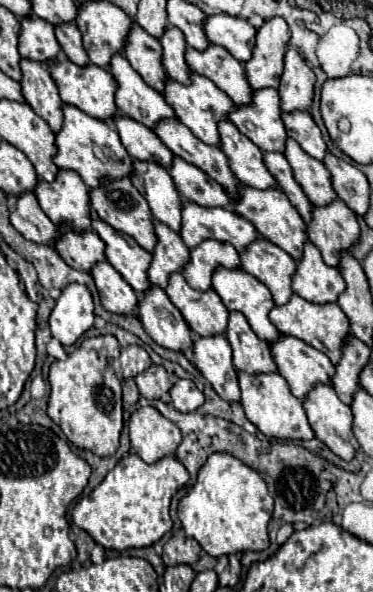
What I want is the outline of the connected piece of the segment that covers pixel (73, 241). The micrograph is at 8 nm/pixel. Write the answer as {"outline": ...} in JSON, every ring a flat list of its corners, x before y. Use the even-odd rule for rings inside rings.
{"outline":[[58,226,58,230,62,232,62,236,56,240,54,248,74,270,92,272,98,262,106,262,106,244,96,232,86,232,84,236,80,236,68,228]]}

